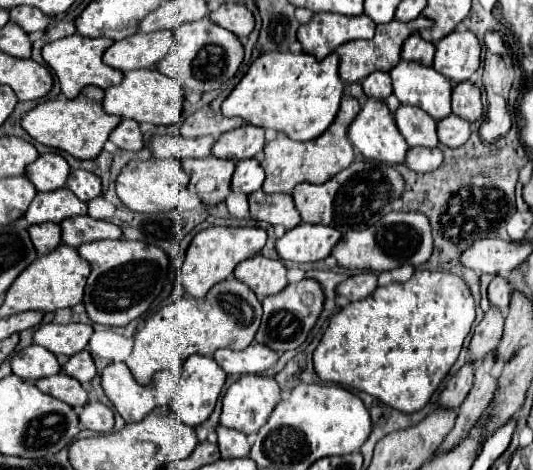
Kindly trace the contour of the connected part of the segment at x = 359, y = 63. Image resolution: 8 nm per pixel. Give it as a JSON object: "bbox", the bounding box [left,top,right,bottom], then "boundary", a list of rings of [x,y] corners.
{"bbox":[336,17,432,83],"boundary":[[[418,17],[414,21],[402,23],[402,21],[390,21],[386,25],[376,25],[376,35],[370,41],[352,41],[346,43],[342,47],[336,49],[338,57],[340,57],[340,67],[338,67],[338,75],[344,83],[358,83],[364,77],[368,77],[374,71],[390,71],[398,61],[400,61],[400,51],[402,51],[402,43],[406,41],[406,37],[410,37],[412,33],[424,29],[424,27],[432,27],[432,21],[426,17]]]}

